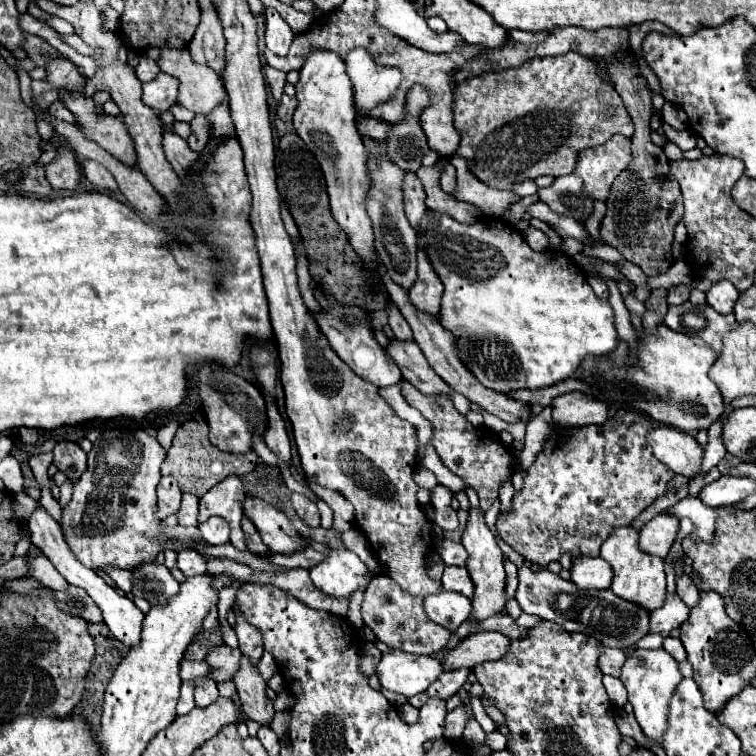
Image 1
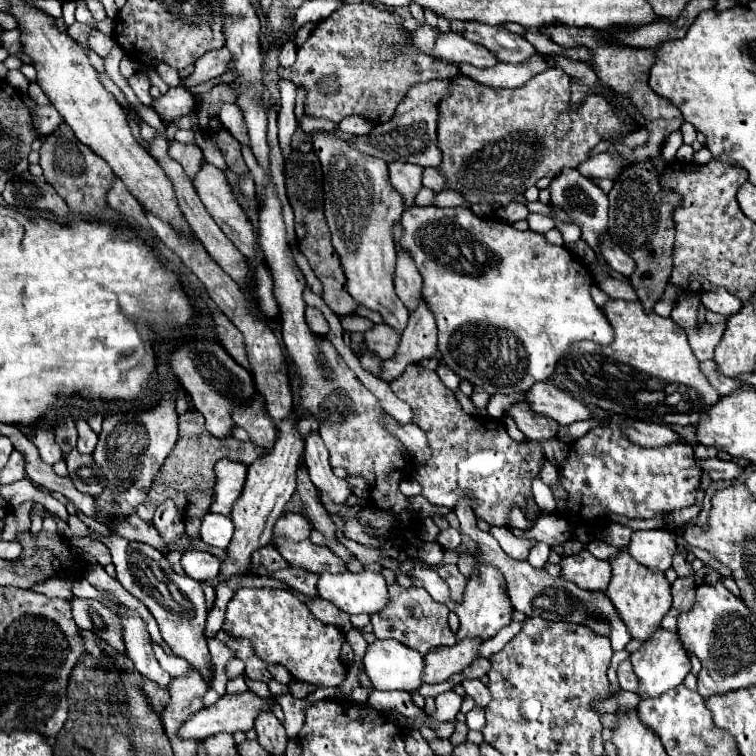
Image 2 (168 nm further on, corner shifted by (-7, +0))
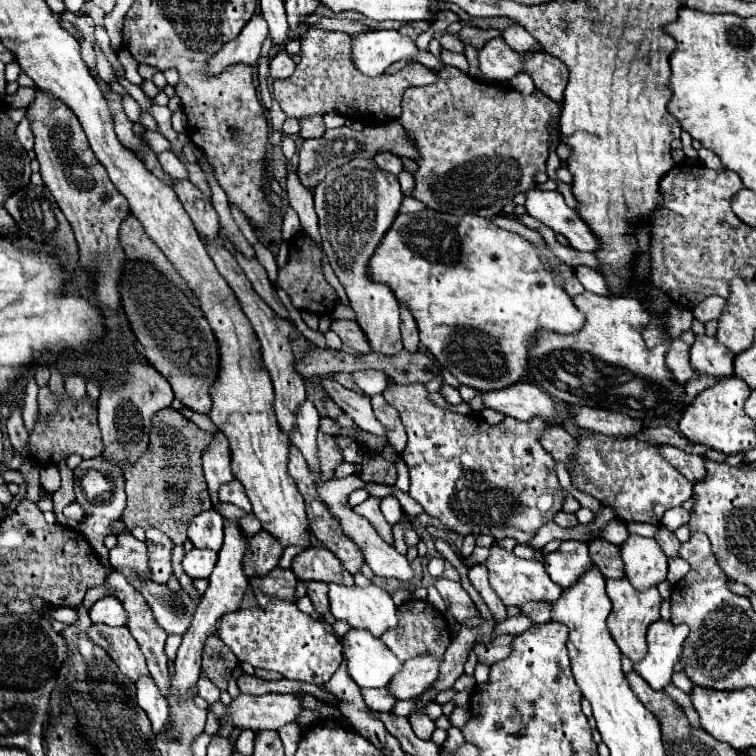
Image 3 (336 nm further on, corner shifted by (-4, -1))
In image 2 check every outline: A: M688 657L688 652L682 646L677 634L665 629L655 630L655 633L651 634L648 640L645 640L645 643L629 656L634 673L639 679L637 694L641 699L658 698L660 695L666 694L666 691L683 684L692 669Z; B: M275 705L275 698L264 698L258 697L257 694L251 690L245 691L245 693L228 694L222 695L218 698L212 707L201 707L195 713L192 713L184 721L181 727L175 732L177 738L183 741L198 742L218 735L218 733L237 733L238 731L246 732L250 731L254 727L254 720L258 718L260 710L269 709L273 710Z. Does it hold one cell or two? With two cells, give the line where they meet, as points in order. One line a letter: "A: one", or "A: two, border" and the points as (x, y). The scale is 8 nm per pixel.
A: one
B: one

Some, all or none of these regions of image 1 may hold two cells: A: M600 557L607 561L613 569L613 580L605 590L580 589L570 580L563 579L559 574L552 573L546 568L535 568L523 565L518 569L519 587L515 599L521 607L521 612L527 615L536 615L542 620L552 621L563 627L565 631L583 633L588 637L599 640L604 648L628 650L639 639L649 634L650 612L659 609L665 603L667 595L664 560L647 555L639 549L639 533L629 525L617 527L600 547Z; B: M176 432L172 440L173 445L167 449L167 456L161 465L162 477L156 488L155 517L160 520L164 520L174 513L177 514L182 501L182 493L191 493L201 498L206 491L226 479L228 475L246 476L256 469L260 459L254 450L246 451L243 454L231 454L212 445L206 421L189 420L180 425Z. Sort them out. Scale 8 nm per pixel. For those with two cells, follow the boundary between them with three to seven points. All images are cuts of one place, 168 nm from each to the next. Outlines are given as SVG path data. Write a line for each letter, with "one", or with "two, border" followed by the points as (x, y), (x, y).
A: two, border (608, 588), (619, 596), (635, 602), (650, 611)
B: two, border (162, 476), (171, 475), (182, 492)

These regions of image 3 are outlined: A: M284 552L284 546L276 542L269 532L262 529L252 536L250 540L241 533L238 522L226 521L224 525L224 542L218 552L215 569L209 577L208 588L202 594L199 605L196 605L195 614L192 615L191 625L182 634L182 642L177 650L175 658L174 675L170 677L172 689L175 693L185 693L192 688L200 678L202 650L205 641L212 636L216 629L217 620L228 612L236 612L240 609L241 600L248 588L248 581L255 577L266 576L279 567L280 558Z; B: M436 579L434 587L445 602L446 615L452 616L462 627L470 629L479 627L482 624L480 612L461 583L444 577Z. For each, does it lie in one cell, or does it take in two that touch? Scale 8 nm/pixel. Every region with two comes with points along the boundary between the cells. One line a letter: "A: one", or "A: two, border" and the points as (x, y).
A: two, border (249, 540), (241, 561), (243, 574), (248, 580)
B: one

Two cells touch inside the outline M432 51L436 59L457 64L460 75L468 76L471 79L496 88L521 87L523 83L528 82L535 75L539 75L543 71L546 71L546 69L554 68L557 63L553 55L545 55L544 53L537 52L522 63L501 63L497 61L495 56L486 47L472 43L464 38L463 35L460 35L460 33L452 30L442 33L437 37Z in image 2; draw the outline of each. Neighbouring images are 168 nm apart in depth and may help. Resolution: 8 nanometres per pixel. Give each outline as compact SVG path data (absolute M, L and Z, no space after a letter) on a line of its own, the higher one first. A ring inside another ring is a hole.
M452 30L437 37L432 51L436 59L451 64L469 64L476 68L489 68L499 62L486 47L472 43Z
M534 53L522 63L501 63L489 68L476 68L469 64L457 64L460 75L483 82L496 88L518 88L546 69L554 68L557 61L553 55Z

